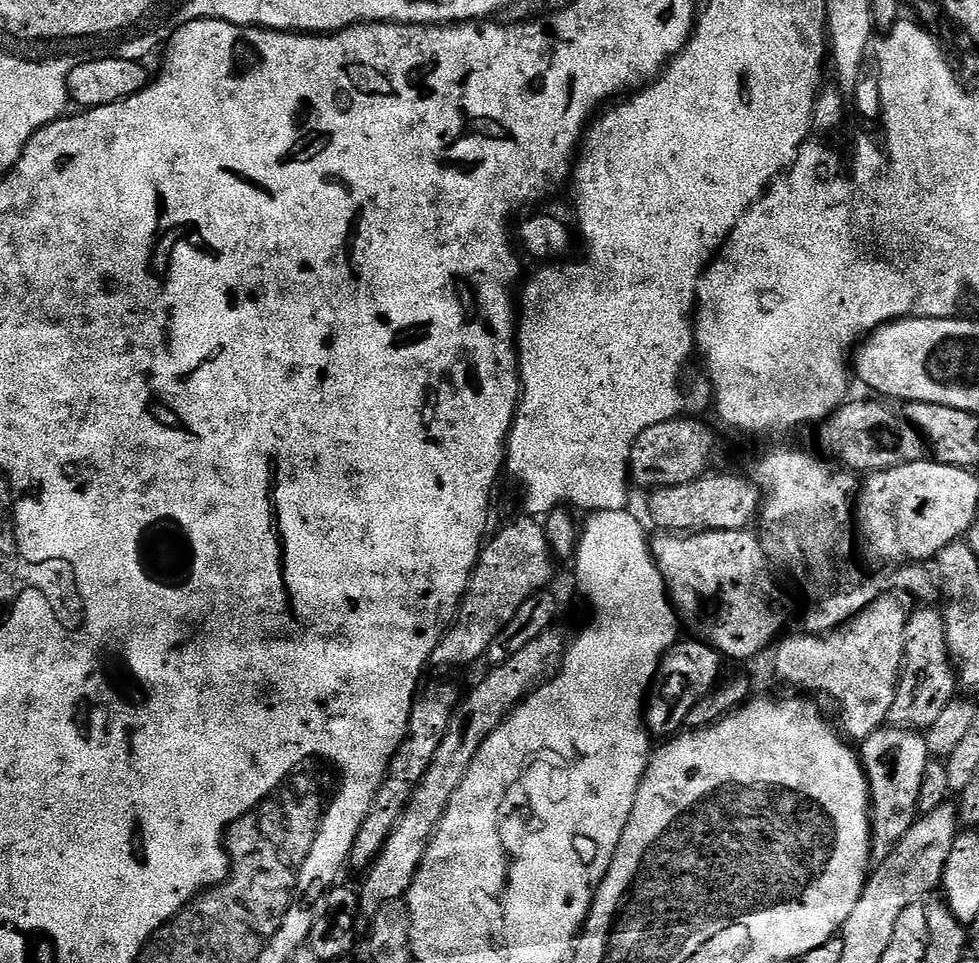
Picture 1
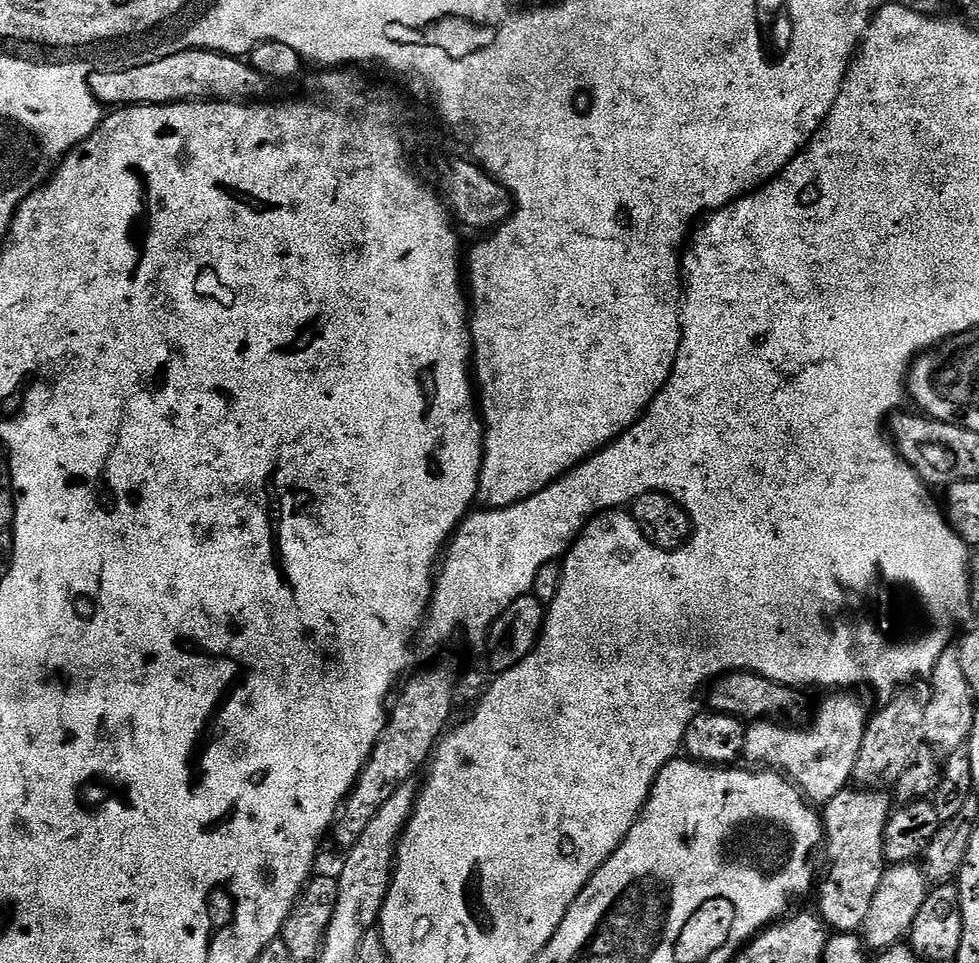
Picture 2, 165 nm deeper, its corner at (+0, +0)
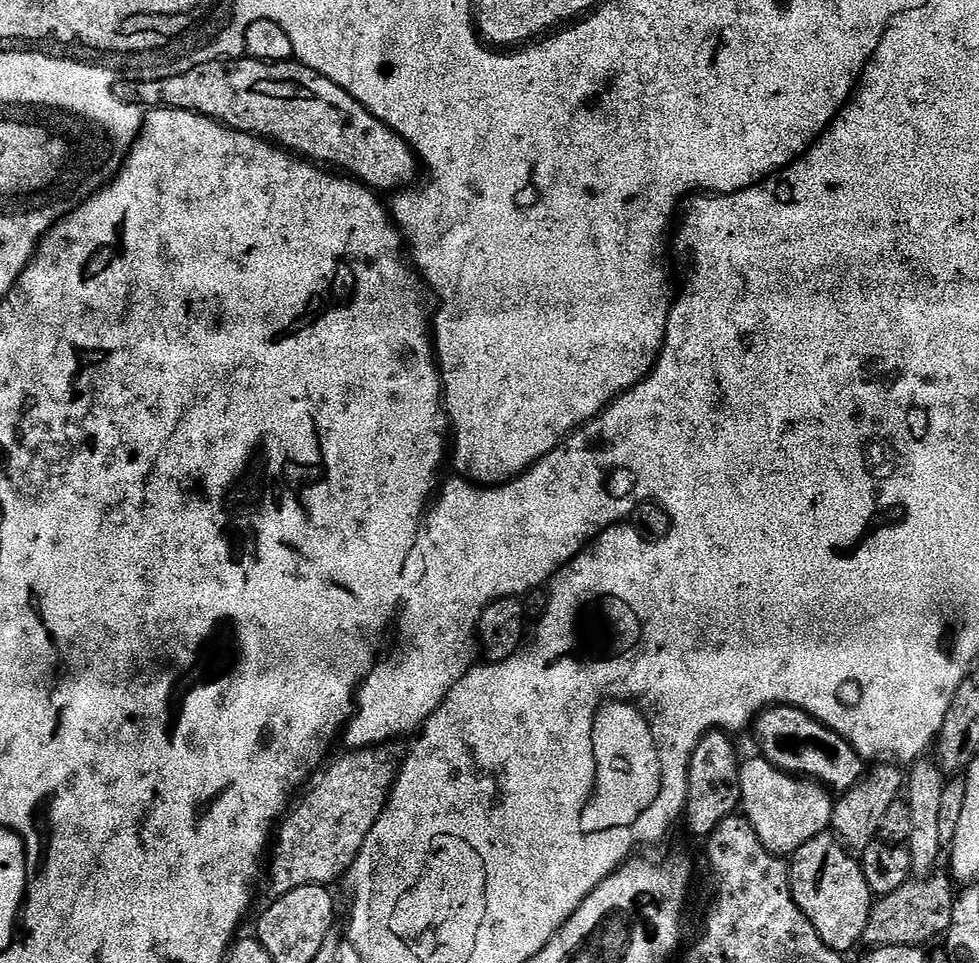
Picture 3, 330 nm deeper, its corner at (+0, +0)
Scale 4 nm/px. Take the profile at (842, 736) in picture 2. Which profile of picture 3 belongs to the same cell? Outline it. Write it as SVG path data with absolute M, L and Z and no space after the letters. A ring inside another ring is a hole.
M755 759L741 763L739 807L767 852L791 857L807 840L829 831L833 797L829 789L813 781L780 772L766 759Z

